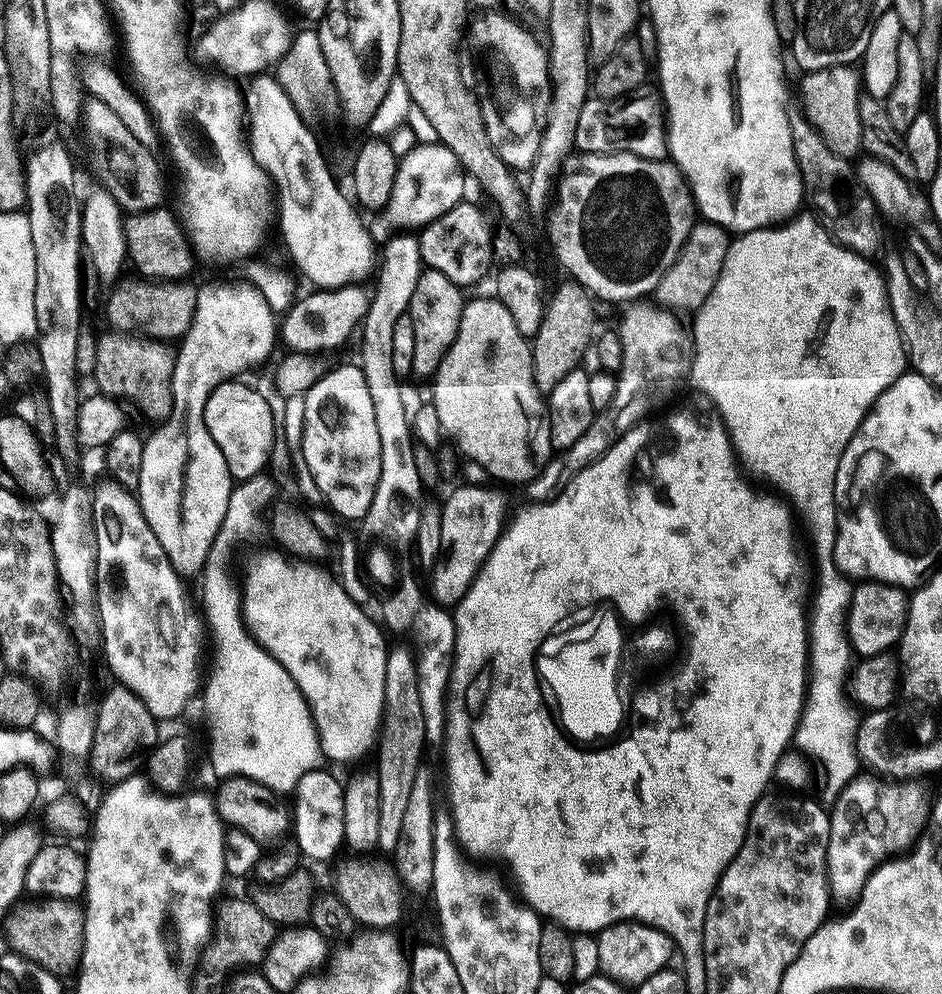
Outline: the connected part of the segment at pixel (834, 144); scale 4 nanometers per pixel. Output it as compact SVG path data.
M839 64L836 68L823 68L801 75L800 104L802 114L818 130L820 137L834 150L834 154L852 158L861 151L864 131L858 118L858 102L862 95L862 81L855 67Z

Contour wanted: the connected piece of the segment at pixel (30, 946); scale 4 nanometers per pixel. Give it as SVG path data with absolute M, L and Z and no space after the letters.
M36 898L33 904L20 902L3 917L4 936L13 953L50 971L59 978L77 971L84 952L84 909L76 900Z

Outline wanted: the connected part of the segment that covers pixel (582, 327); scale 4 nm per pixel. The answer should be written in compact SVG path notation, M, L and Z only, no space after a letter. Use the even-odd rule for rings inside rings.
M571 278L564 281L547 297L542 326L538 326L538 334L531 337L532 373L534 382L540 391L547 394L570 374L570 370L581 367L584 355L589 355L594 344L596 328L596 308L593 297L582 285Z

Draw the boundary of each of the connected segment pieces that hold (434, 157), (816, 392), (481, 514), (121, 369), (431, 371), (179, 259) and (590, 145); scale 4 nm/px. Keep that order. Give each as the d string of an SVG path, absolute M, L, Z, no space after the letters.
M439 142L417 143L413 147L397 161L390 198L369 221L373 243L385 244L399 234L417 231L461 203L465 197L466 174L460 160L452 160L454 152L449 147Z
M797 214L792 217L791 220L770 228L756 228L752 232L743 233L739 238L733 239L728 245L728 253L726 254L726 262L722 266L722 274L718 274L718 282L714 286L714 290L710 294L710 298L706 298L706 302L702 307L695 309L694 316L696 316L696 325L691 325L690 328L690 339L692 341L692 370L690 373L691 383L696 383L696 388L704 396L709 396L712 399L711 407L715 409L721 420L724 421L724 427L728 429L728 439L732 441L733 453L738 457L739 463L743 465L745 469L749 468L752 472L757 472L762 479L768 484L773 484L778 491L781 492L783 499L787 501L789 505L794 509L795 515L800 515L804 519L804 524L808 527L808 536L812 539L812 552L816 555L816 597L812 600L812 614L810 610L810 619L807 621L807 667L806 667L806 699L804 701L804 709L800 712L800 720L796 726L796 734L794 737L794 744L801 753L805 750L810 750L810 758L813 754L818 754L818 758L822 758L822 762L826 762L826 766L822 769L822 772L838 772L842 774L842 780L844 776L849 776L850 779L855 778L857 774L861 771L862 761L857 756L856 752L856 732L859 730L859 724L861 722L861 717L858 715L858 708L855 703L850 699L849 693L846 691L846 685L850 680L850 669L854 664L854 653L851 644L848 642L848 630L846 627L846 621L848 619L848 604L852 601L852 589L853 585L850 583L849 577L841 574L841 572L836 568L836 563L832 555L834 554L834 542L836 541L836 495L834 494L834 482L836 481L836 471L838 470L838 462L840 461L840 455L844 453L845 446L850 442L850 438L858 430L858 426L864 421L864 416L872 408L873 402L880 397L880 395L889 388L893 382L898 379L899 376L903 376L906 371L906 357L904 355L904 343L900 337L900 331L898 326L894 322L894 314L892 313L892 307L888 301L888 286L886 283L886 277L879 267L876 268L871 259L866 256L859 256L856 252L851 252L848 248L843 248L842 245L837 244L835 240L829 236L826 229L824 229L823 223L815 215L807 214Z
M465 483L461 487L449 494L448 501L443 501L440 556L430 572L433 592L431 595L435 603L441 606L459 604L506 527L502 493L495 492L491 486L480 487Z
M108 332L97 339L98 362L94 381L103 395L133 400L140 407L142 415L149 416L153 422L164 421L171 414L171 375L174 374L176 352L163 340L143 334L132 335L136 336Z
M433 268L421 271L406 313L414 322L414 362L411 370L413 377L435 377L446 350L450 350L458 334L458 322L462 318L466 303L466 296L460 292L463 292L461 285L450 282L446 274Z
M164 206L146 212L133 212L123 217L127 259L137 268L139 275L156 282L183 281L192 272L194 253L187 237L182 235L177 217L167 212Z
M641 94L633 95L631 98L621 99L619 102L615 100L602 100L599 98L589 98L582 106L582 114L578 114L578 130L576 131L576 148L581 153L586 152L632 152L636 156L641 156L647 160L662 160L668 156L668 129L666 127L666 109L659 95L640 96Z

